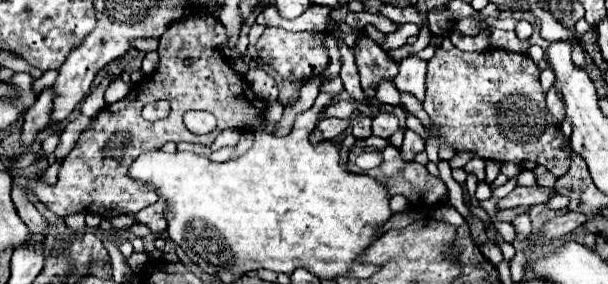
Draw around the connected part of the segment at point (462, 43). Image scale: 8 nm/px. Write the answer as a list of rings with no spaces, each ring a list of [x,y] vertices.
[[[451,29],[449,33],[449,41],[461,49],[461,51],[485,51],[489,49],[489,37],[491,37],[491,29],[481,29],[477,35],[463,35],[457,29]]]

